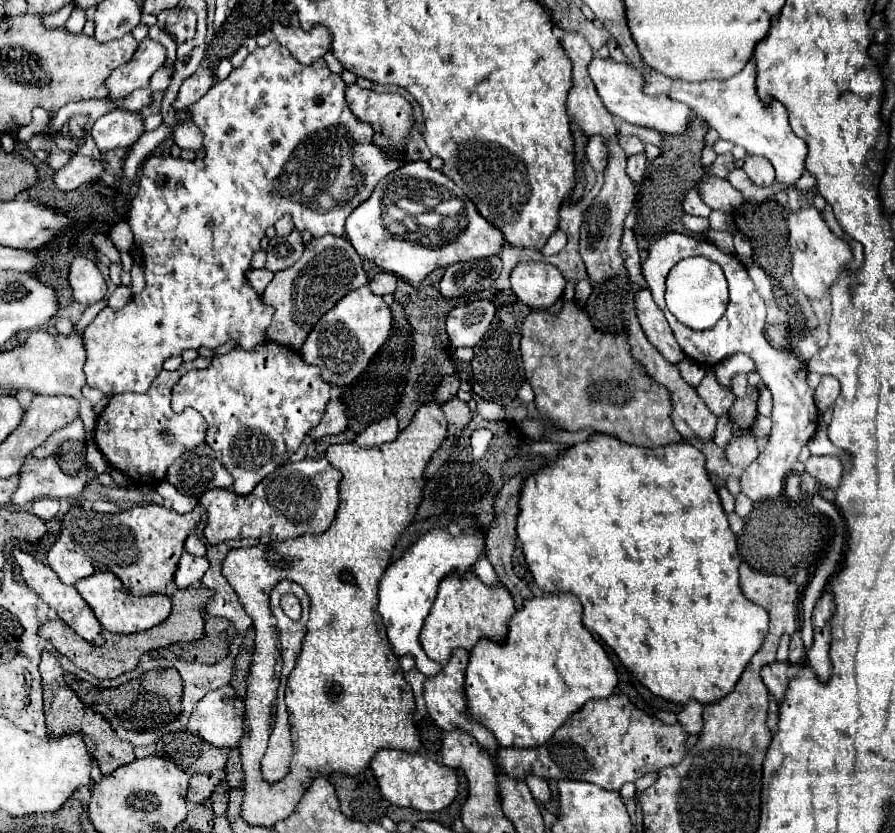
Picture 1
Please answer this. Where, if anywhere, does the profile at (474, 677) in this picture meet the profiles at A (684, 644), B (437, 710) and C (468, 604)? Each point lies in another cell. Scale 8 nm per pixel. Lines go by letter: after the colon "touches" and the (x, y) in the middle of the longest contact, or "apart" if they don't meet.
A: touches (581, 612)
B: touches (466, 705)
C: touches (495, 640)

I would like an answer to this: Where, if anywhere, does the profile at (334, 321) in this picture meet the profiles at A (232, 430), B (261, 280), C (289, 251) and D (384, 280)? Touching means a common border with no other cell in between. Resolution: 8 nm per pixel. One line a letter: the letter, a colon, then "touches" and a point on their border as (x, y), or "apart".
A: touches (314, 366)
B: apart
C: apart
D: touches (373, 292)

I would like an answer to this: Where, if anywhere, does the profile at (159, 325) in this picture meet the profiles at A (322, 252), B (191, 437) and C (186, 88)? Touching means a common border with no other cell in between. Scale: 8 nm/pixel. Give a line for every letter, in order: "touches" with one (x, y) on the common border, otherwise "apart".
A: touches (271, 316)
B: touches (138, 392)
C: touches (197, 100)

